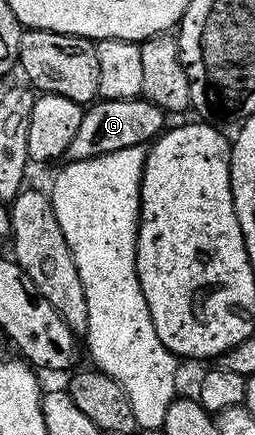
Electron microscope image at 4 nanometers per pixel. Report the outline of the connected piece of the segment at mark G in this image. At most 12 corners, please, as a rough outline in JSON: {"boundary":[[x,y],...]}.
{"boundary":[[150,100],[88,105],[66,161],[148,145],[167,114]]}

